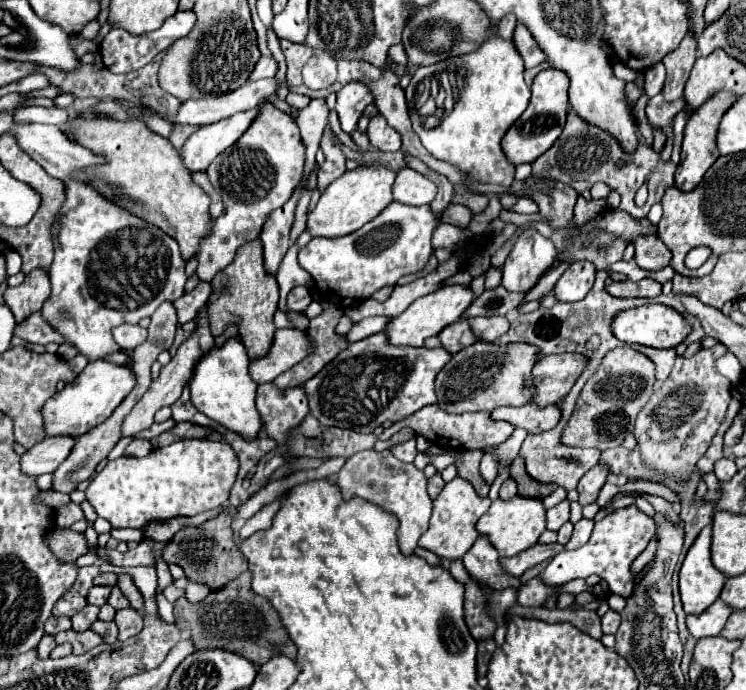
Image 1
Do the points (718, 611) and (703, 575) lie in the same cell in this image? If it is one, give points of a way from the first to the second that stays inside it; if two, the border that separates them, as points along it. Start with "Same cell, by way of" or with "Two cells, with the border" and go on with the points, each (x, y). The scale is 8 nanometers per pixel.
Two cells, with the border (688, 614), (703, 613), (719, 598)

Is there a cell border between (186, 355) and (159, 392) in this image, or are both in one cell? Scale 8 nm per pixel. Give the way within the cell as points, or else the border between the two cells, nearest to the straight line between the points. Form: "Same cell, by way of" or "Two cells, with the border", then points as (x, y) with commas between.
Same cell, by way of (166, 388)

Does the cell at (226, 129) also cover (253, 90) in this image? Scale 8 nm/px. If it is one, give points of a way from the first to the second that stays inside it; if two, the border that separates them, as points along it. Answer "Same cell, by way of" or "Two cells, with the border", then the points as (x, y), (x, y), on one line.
Two cells, with the border (198, 127), (217, 123), (222, 119), (232, 117), (236, 113), (249, 111), (254, 107), (261, 106)

